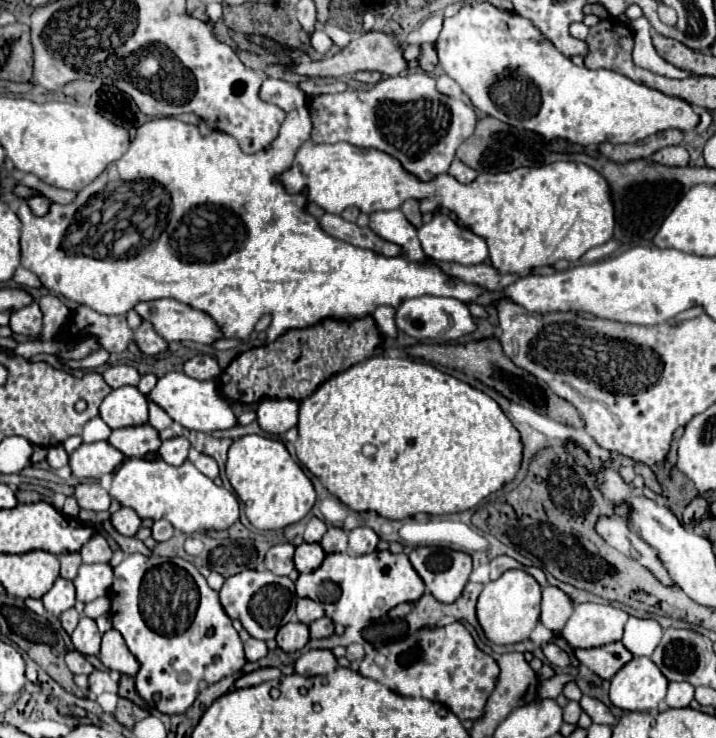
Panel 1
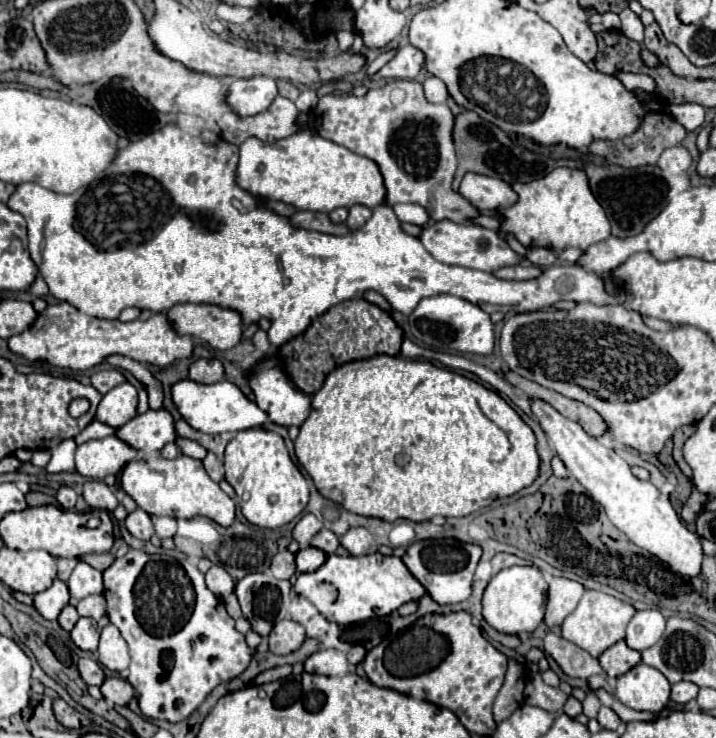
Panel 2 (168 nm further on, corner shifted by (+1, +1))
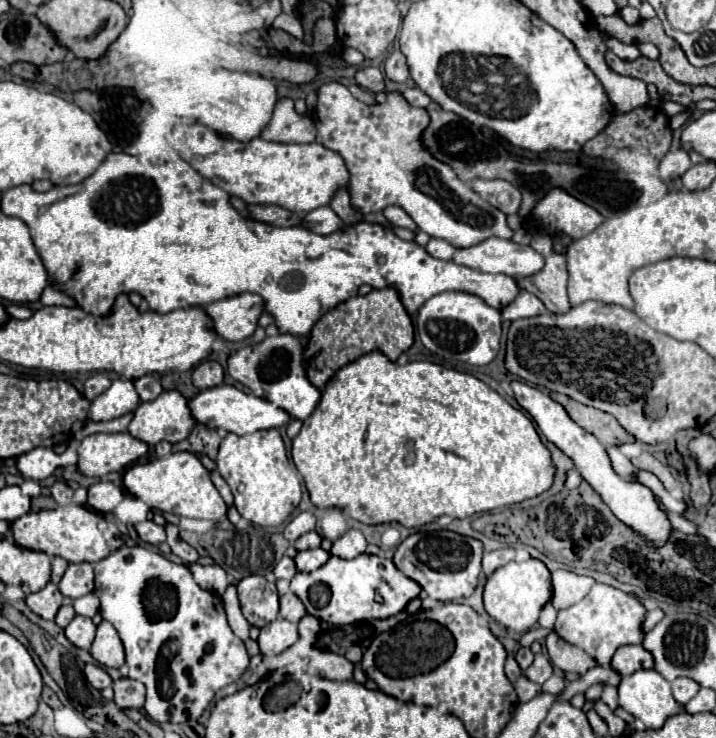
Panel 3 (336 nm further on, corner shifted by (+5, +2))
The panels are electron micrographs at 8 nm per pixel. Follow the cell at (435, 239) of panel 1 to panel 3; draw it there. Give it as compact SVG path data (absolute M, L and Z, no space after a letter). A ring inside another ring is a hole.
M490 237L488 241L482 241L480 245L474 245L472 249L456 249L440 239L430 239L424 247L432 257L440 257L444 261L456 261L460 265L468 265L472 269L480 269L484 273L502 273L512 279L524 279L534 273L538 273L544 267L544 257L536 253L530 245L520 245L514 241L500 241L498 237Z

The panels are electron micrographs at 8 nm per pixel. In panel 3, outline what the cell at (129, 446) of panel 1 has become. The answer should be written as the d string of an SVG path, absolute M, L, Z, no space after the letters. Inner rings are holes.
M162 391L154 401L138 405L128 433L148 445L156 445L158 441L178 443L194 427L196 419L190 413L188 399L180 391Z

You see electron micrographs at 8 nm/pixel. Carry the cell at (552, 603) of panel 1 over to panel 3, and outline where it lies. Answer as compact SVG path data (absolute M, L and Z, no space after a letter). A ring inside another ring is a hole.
M566 569L552 573L552 605L556 609L566 609L588 595L596 581L586 575L576 575Z

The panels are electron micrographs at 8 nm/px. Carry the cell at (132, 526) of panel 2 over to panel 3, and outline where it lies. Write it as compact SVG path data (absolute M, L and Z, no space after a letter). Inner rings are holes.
M142 521L142 523L138 523L138 525L136 525L136 531L138 531L138 535L140 535L142 541L152 543L152 545L156 545L156 547L166 541L166 531L164 531L164 527L156 525L154 521Z

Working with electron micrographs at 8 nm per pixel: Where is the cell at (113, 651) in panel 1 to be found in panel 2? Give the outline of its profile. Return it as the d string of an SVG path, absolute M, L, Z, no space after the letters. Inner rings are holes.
M108 624L102 630L100 646L98 646L98 660L108 670L116 670L116 672L126 670L130 664L128 646L126 646L124 638L120 636L120 630L116 630L116 626L112 626L112 624Z

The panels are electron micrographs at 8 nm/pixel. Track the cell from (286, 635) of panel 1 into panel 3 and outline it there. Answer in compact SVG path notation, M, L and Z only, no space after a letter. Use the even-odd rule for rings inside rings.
M276 619L264 629L260 629L260 651L264 655L276 655L288 649L296 641L296 625L284 619Z

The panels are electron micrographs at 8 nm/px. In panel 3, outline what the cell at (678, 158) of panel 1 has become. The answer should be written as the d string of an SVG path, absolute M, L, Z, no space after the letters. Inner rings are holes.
M684 149L668 151L660 161L660 177L664 181L676 179L676 177L682 177L690 167L692 167L692 161Z

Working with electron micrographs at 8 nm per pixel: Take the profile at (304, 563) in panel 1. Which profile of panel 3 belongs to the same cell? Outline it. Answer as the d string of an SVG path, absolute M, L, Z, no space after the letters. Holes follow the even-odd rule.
M322 547L300 551L300 553L294 557L298 571L314 571L314 569L322 567L328 559L330 559L330 553L324 551Z

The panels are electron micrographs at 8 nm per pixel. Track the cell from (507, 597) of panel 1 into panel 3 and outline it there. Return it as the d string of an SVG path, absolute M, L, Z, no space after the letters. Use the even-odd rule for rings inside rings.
M538 559L506 563L504 567L492 573L484 587L484 607L488 615L512 631L528 631L532 625L536 625L542 607L550 601L550 597L552 597L550 571Z

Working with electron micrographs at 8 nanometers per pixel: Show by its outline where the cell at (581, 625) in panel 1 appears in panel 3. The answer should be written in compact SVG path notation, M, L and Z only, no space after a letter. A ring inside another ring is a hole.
M596 583L582 601L558 611L554 631L564 641L584 649L600 665L608 667L612 661L612 655L616 653L618 647L640 645L644 641L642 623L644 623L646 615L648 615L648 609L638 599L626 595L624 591L620 591L616 587Z

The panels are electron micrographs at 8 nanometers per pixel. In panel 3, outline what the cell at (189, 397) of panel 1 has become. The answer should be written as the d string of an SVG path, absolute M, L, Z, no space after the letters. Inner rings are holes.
M220 385L220 387L206 389L206 391L198 393L198 397L194 397L190 401L190 405L192 405L192 415L196 417L198 423L208 425L210 429L224 427L226 431L236 433L236 435L254 433L260 429L274 429L274 427L278 429L290 421L290 415L284 409L274 407L274 403L260 399L256 395L248 395L248 393L244 393L232 385Z

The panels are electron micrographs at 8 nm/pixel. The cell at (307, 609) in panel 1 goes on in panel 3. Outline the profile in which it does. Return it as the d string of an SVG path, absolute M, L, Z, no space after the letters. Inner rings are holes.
M286 593L280 597L280 615L292 623L298 623L306 615L306 609L294 593Z

